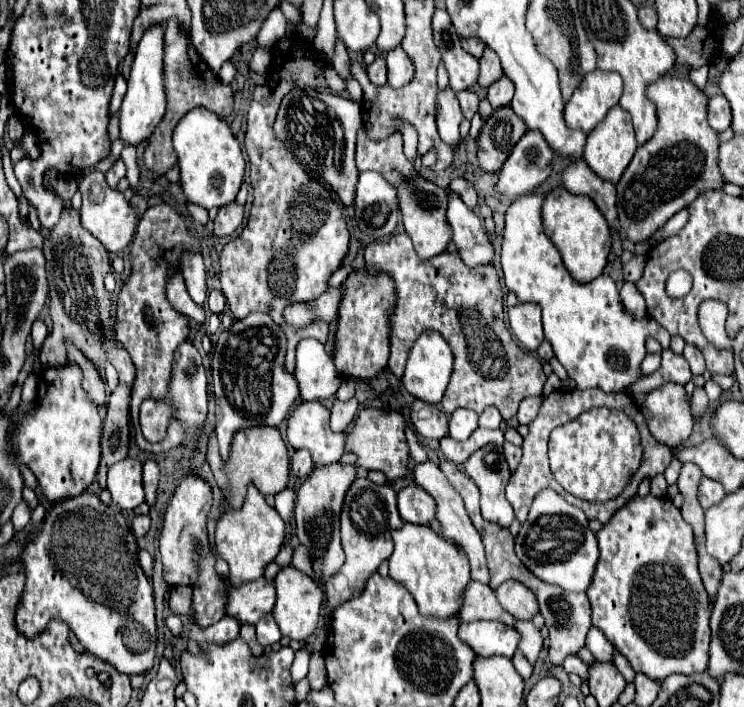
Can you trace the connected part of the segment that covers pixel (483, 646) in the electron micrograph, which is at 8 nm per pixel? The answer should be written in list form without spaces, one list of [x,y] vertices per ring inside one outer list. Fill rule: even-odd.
[[[462,621],[458,627],[458,637],[464,639],[478,657],[502,655],[508,659],[512,659],[520,641],[516,629],[502,621]]]

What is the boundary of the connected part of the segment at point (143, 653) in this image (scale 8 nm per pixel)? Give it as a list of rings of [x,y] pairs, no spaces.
[[[82,493],[52,505],[38,533],[28,539],[22,555],[22,561],[26,563],[26,587],[16,613],[18,629],[26,637],[34,637],[46,629],[50,619],[60,619],[76,633],[88,653],[108,661],[120,673],[148,673],[156,655],[154,595],[152,585],[138,563],[136,551],[138,545],[136,537],[130,533],[130,523],[116,505],[108,507],[92,493]]]

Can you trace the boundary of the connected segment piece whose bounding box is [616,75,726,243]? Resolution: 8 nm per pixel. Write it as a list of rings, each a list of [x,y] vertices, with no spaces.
[[[668,75],[648,87],[648,97],[656,103],[656,109],[658,109],[658,129],[650,141],[646,141],[644,145],[638,147],[628,169],[624,171],[622,179],[616,185],[618,217],[620,217],[618,241],[620,243],[624,243],[624,241],[640,243],[640,241],[650,239],[654,231],[658,231],[674,213],[688,207],[700,193],[718,189],[726,183],[726,179],[718,167],[720,139],[718,139],[718,133],[710,129],[708,119],[706,119],[708,97],[704,95],[704,91],[700,91],[688,77]]]

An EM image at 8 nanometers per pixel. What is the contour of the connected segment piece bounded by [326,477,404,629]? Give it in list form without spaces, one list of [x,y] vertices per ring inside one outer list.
[[[358,477],[352,483],[352,489],[348,489],[346,499],[344,499],[344,509],[342,509],[342,523],[340,523],[340,537],[342,537],[342,549],[346,555],[344,565],[332,575],[332,579],[326,583],[326,593],[328,593],[328,619],[326,619],[326,629],[328,629],[328,621],[332,615],[332,609],[340,603],[340,601],[348,601],[352,597],[358,597],[358,593],[362,593],[368,577],[372,573],[378,571],[380,563],[386,561],[392,553],[392,531],[400,529],[404,525],[398,509],[396,509],[396,493],[394,489],[390,489],[388,485],[376,485],[372,481],[368,481],[366,477]]]

